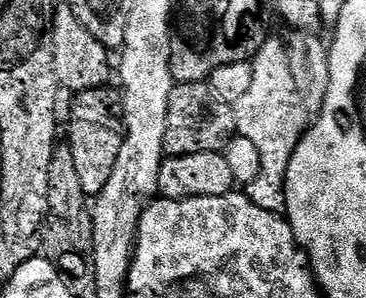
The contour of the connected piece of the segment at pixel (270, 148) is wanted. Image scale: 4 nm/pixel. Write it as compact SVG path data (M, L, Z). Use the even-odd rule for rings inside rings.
M269 39L262 47L262 51L258 51L258 55L253 57L251 62L254 79L250 82L250 91L246 91L246 95L242 95L242 99L238 99L234 106L237 134L250 139L250 143L254 143L254 147L258 147L258 155L262 155L262 169L258 171L254 183L250 183L246 187L246 192L250 203L262 207L262 211L283 214L286 203L286 195L284 194L286 171L298 143L303 139L310 124L310 114L304 109L302 99L298 95L294 75L290 75L288 51L283 40Z

